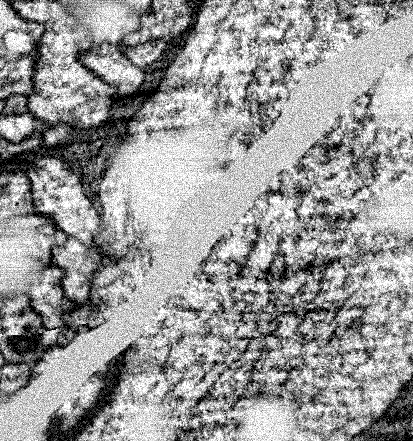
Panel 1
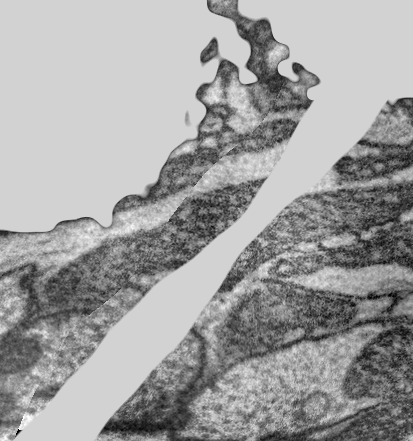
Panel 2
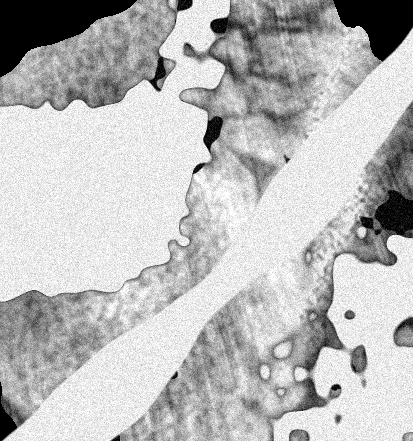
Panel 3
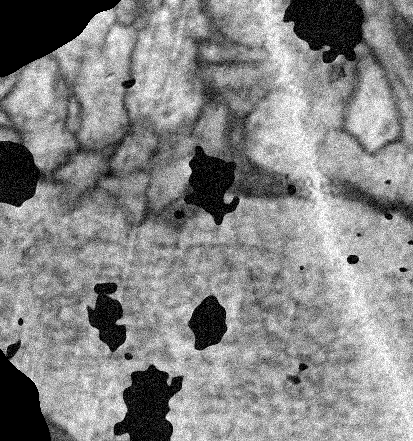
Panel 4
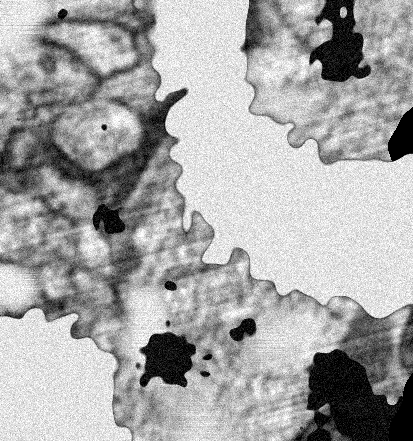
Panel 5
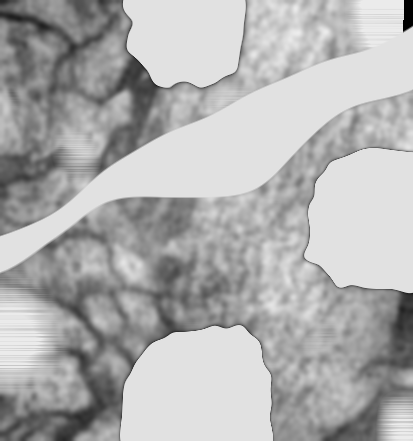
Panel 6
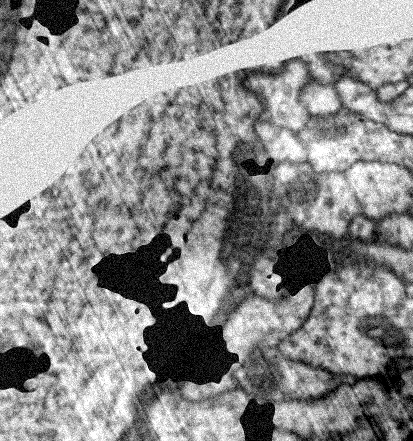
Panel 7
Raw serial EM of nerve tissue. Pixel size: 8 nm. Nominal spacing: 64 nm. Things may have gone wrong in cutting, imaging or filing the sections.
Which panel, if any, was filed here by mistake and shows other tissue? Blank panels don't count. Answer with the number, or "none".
2

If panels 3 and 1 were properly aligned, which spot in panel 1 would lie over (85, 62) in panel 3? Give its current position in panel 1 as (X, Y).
(249, 395)

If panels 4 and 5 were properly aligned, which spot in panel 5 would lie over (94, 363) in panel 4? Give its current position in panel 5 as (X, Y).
(227, 392)

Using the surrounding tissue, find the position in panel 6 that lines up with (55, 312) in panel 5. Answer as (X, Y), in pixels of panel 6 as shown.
(106, 346)

